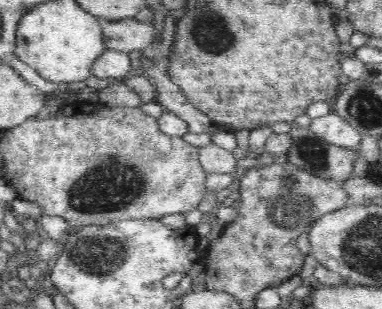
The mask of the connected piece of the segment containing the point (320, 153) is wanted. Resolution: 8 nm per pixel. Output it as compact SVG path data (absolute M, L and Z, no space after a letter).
M296 124L287 130L292 139L291 147L284 155L288 163L315 177L339 183L352 175L353 161L359 155L358 149L331 145L310 131L310 128L301 128Z

